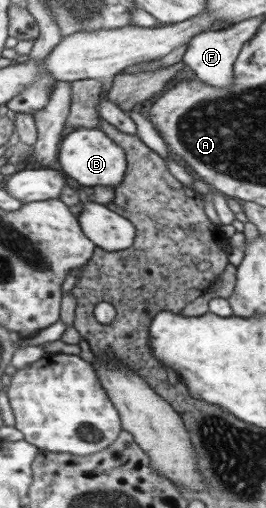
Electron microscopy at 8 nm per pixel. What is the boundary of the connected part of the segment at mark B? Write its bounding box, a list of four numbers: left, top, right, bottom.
[58,128,127,187]

